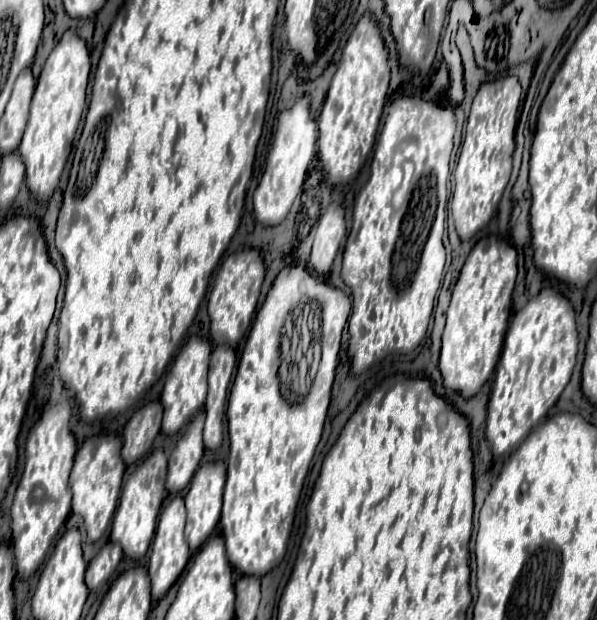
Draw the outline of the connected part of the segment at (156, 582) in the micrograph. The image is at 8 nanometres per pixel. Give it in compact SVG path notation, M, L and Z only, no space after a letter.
M177 495L161 507L159 523L157 523L157 529L155 529L153 543L151 543L149 577L151 577L151 595L153 595L153 599L159 599L169 591L169 587L177 581L177 577L181 575L185 563L191 557L191 551L189 551L189 547L185 543L185 537L183 537L183 527L185 527L185 507L183 507L183 497Z

